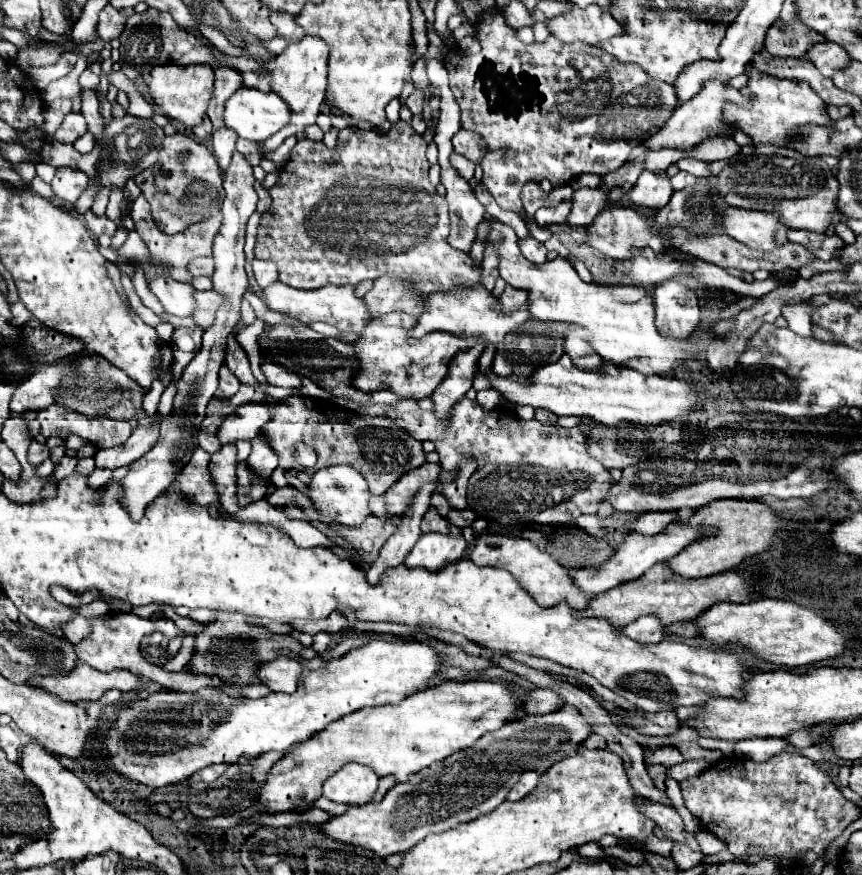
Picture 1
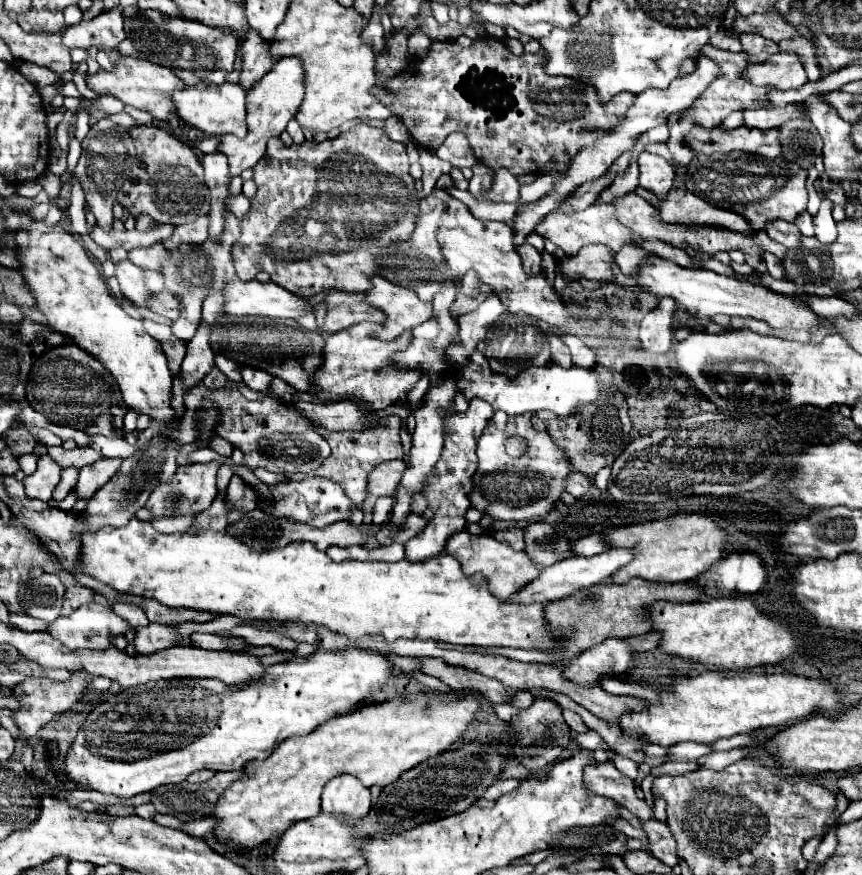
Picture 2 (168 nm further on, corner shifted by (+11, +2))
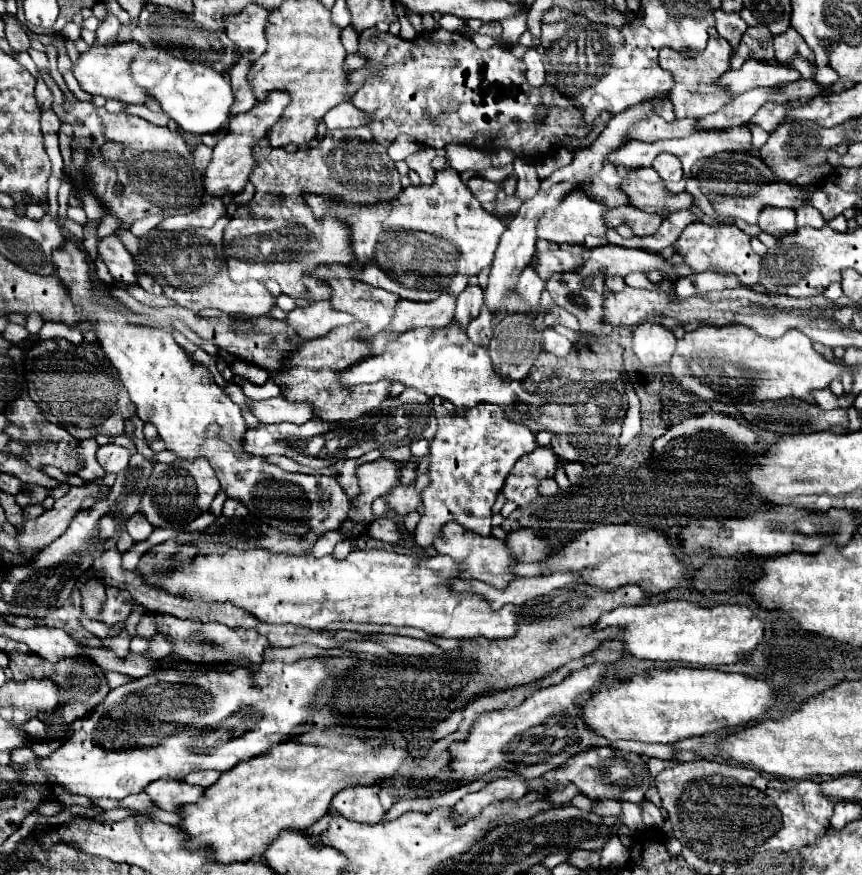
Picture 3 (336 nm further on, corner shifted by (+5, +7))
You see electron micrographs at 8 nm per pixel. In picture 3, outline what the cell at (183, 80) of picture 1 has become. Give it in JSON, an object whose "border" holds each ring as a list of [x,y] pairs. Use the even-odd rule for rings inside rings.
{"border":[[[123,42],[123,44],[113,44],[113,46],[99,46],[91,48],[89,52],[83,52],[77,66],[73,66],[73,74],[79,80],[79,86],[89,92],[89,94],[99,94],[105,98],[117,98],[121,102],[129,104],[145,104],[151,96],[145,92],[145,88],[137,86],[131,80],[131,64],[133,58],[143,52],[143,44],[139,42]]]}

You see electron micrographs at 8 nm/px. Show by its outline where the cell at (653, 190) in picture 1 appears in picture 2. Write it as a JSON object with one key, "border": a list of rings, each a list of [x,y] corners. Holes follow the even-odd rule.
{"border":[[[641,153],[639,169],[641,169],[639,185],[651,189],[657,197],[665,197],[673,187],[675,171],[663,157],[653,153]]]}

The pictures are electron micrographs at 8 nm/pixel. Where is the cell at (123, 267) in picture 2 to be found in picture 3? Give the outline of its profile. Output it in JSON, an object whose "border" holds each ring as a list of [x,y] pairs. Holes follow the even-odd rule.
{"border":[[[117,236],[101,238],[99,242],[99,256],[107,264],[111,276],[127,286],[137,284],[137,268],[133,262],[133,256],[127,252],[127,248],[121,244]]]}

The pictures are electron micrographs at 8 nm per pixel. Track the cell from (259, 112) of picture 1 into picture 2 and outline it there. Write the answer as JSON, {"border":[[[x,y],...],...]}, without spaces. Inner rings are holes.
{"border":[[[221,83],[221,85],[195,85],[185,89],[173,91],[173,103],[177,109],[179,119],[189,125],[197,127],[199,131],[207,135],[225,135],[233,133],[237,137],[245,137],[247,125],[245,125],[245,91],[237,83]]]}

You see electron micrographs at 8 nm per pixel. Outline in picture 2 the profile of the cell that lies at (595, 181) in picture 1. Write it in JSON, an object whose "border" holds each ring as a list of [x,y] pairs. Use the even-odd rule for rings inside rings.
{"border":[[[637,187],[635,193],[641,195],[645,201],[653,203],[653,207],[659,209],[663,221],[685,223],[685,225],[717,223],[717,225],[725,225],[729,231],[735,231],[735,233],[745,233],[745,235],[753,233],[747,221],[739,213],[709,205],[707,201],[703,201],[701,197],[693,195],[687,189],[671,187],[665,199],[657,199],[653,197],[653,193],[649,193],[649,189],[641,189],[641,187]]]}

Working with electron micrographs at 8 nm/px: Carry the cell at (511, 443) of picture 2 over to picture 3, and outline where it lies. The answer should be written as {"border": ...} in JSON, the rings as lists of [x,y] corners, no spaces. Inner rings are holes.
{"border":[[[439,404],[439,406],[435,406],[435,418],[437,418],[439,428],[437,428],[435,438],[431,440],[431,446],[429,446],[429,452],[431,452],[429,460],[431,462],[429,462],[429,472],[427,472],[431,482],[421,492],[425,514],[421,516],[421,520],[415,528],[415,542],[421,548],[433,546],[433,540],[441,534],[441,528],[451,520],[461,524],[463,528],[467,528],[471,532],[477,532],[481,536],[489,536],[491,534],[491,506],[493,506],[493,502],[503,486],[507,472],[513,468],[517,458],[533,452],[539,446],[535,432],[531,432],[523,424],[507,420],[503,416],[503,410],[495,404],[477,404],[475,408],[469,408],[461,414],[447,408],[445,404]]]}

